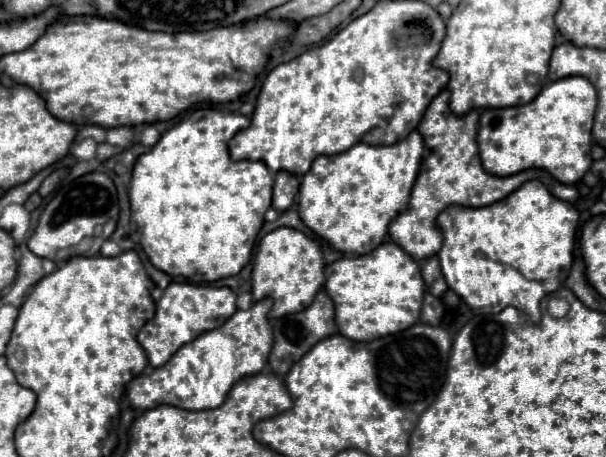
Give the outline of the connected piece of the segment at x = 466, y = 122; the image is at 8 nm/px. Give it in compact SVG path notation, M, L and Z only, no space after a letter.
M443 89L431 101L417 127L417 131L423 137L428 155L423 157L407 209L401 211L389 225L391 239L397 245L401 245L415 261L425 261L439 253L441 233L435 227L435 219L449 205L485 207L485 205L505 199L509 193L513 193L517 187L521 187L529 179L539 179L549 189L549 193L553 193L557 199L561 199L565 203L575 203L579 197L577 187L555 181L543 169L527 169L527 171L521 171L521 173L509 175L509 177L493 177L493 175L485 173L485 169L481 167L477 144L479 118L479 111L471 111L463 117L453 115L449 108L449 91Z

